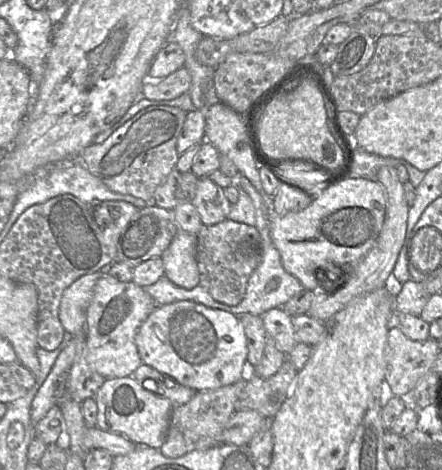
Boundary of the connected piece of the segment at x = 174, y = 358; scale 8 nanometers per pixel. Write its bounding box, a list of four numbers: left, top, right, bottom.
[135,301,247,392]

